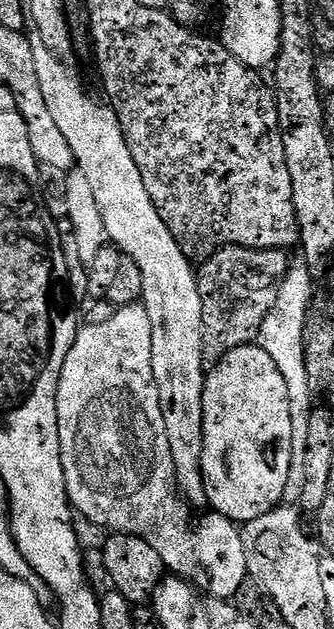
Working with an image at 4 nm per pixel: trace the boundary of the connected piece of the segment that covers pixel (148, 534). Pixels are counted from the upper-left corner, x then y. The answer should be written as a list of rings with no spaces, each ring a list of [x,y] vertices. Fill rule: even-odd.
[[[143,304],[119,307],[110,328],[97,326],[93,329],[84,324],[77,329],[58,384],[58,440],[62,448],[68,501],[79,517],[81,514],[86,521],[112,534],[129,534],[146,540],[146,544],[162,556],[165,567],[185,580],[191,579],[191,574],[197,570],[204,569],[213,599],[232,600],[244,582],[249,581],[241,527],[227,518],[212,516],[197,538],[188,519],[188,510],[180,503],[178,475],[170,452],[160,389],[154,376],[154,336],[150,316]],[[227,538],[228,562],[224,562],[224,541]]]

